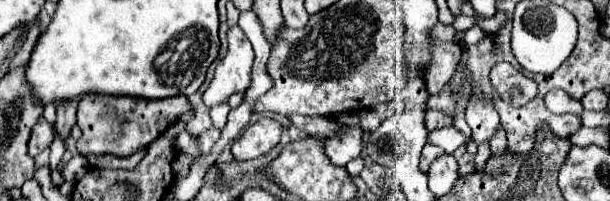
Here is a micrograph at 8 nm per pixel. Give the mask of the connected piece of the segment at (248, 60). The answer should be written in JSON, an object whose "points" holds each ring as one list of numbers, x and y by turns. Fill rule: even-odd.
{"points":[[234,26,228,30,228,44,228,54,216,66,214,78,202,96,208,108,228,102,228,98,236,92,244,94,252,82,250,72,254,62,254,50,250,48,250,40,238,26]]}

